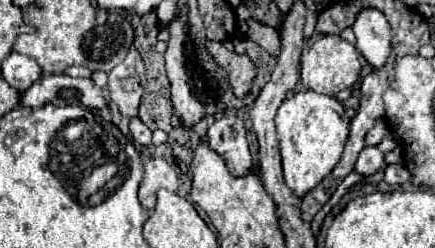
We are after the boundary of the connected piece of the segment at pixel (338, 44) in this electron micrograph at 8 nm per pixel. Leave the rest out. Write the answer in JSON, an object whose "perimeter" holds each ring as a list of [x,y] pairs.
{"perimeter":[[[323,35],[301,57],[301,83],[303,87],[317,93],[335,95],[337,91],[351,87],[359,79],[359,73],[361,73],[361,63],[357,59],[357,49],[339,35]]]}

